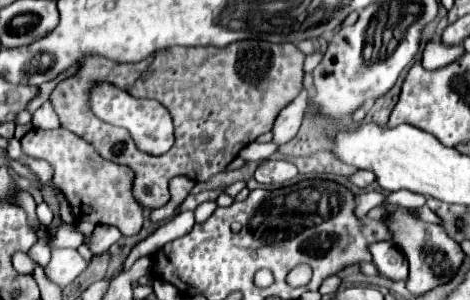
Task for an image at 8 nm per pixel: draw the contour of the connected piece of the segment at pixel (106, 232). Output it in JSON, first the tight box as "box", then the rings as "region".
{"box":[83,227,121,255],"region":[[[95,227],[91,237],[83,239],[83,245],[89,247],[89,251],[93,255],[101,255],[105,253],[113,243],[117,243],[121,239],[121,231],[117,227]]]}

